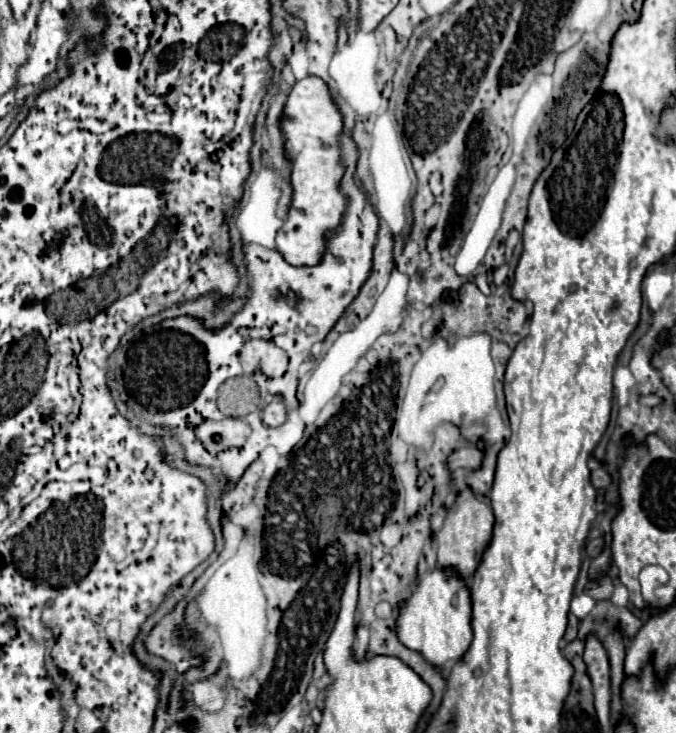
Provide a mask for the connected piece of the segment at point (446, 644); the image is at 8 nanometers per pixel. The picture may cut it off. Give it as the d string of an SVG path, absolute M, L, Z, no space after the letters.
M447 569L425 573L423 581L415 585L411 597L405 601L397 619L397 635L407 649L421 653L435 669L443 671L445 663L457 663L467 653L473 639L471 597L465 581Z

